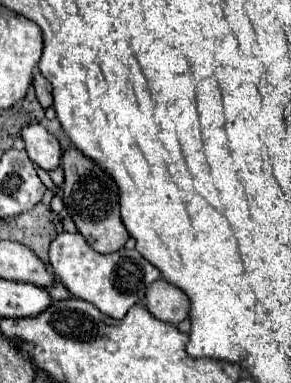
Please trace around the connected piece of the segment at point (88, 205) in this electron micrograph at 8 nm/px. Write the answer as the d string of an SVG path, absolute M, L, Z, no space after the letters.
M72 146L62 156L62 168L66 176L62 186L64 190L62 198L78 232L96 252L100 254L118 252L130 236L126 234L126 228L118 216L118 190L114 180L110 180L110 176L106 176L106 172L102 172L96 164L90 164L90 160L86 160L86 156L82 156Z

